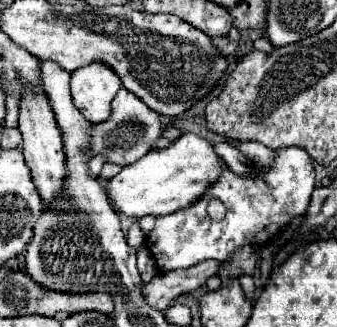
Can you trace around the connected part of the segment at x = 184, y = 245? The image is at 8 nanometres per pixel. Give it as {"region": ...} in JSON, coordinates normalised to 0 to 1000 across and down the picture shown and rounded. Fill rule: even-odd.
{"region":[[[840,446],[810,459],[816,483],[798,508],[751,508],[739,538],[703,538],[680,508],[656,508],[656,538],[632,557],[608,593],[513,654],[472,661],[460,697],[442,709],[430,752],[454,777],[478,832],[549,826],[602,795],[674,795],[721,752],[780,752],[828,709],[840,709],[875,667],[911,648],[923,587],[935,575],[929,483],[887,446]],[[626,606],[650,606],[668,624],[668,673],[626,673],[614,624]]]}

